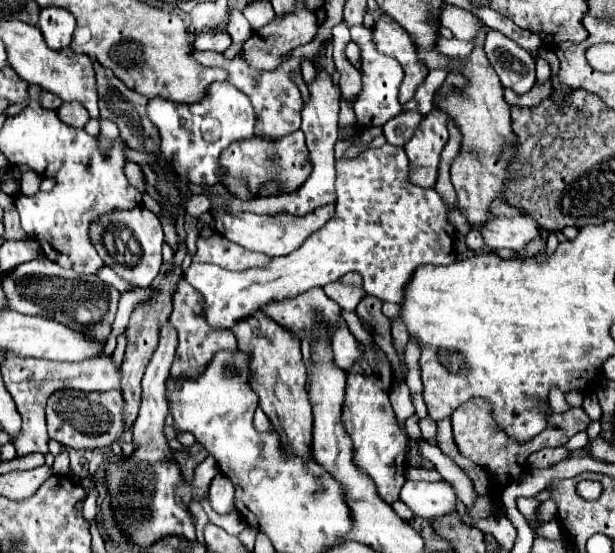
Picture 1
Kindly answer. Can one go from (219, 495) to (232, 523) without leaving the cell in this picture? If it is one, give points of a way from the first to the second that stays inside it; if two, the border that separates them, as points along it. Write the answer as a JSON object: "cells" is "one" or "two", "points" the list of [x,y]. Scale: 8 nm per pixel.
{"cells":"two","points":[[207,496],[209,505],[216,514],[231,514],[231,511],[235,509]]}

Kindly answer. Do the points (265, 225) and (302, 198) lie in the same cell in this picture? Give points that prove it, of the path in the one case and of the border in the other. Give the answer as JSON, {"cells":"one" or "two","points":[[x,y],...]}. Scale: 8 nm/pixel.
{"cells":"two","points":[[222,211],[229,215],[240,212],[276,215],[279,212],[285,212],[302,217],[326,204],[335,203]]}

